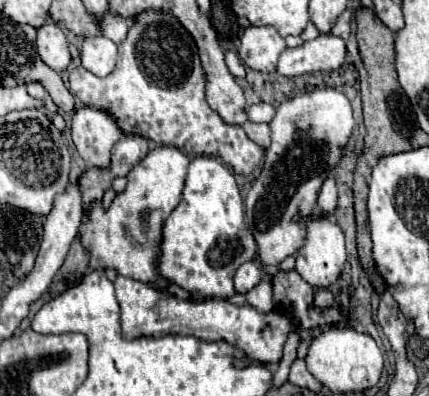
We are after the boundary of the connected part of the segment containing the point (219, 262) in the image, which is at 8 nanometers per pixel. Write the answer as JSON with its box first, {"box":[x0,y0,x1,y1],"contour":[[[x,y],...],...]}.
{"box":[157,156,257,298],"contour":[[[195,156],[189,162],[183,198],[179,206],[169,214],[169,218],[163,222],[163,238],[161,238],[161,254],[157,258],[157,270],[165,280],[175,282],[183,290],[191,292],[195,298],[231,298],[235,296],[233,276],[235,270],[247,262],[253,260],[257,252],[257,244],[253,240],[253,234],[245,226],[245,208],[239,194],[239,186],[235,182],[235,174],[217,158],[213,156]]]}

